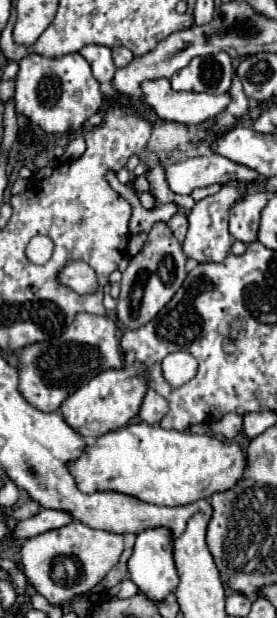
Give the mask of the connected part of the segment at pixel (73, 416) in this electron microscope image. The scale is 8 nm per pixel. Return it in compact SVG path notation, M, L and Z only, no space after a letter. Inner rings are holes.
M141 364L125 366L121 370L105 370L89 380L85 386L75 390L63 404L61 414L65 422L83 438L99 438L111 430L125 426L131 418L137 416L141 400L147 392L145 368Z

